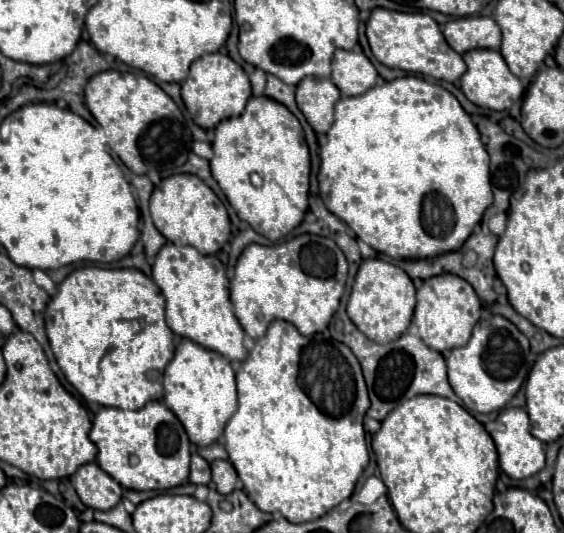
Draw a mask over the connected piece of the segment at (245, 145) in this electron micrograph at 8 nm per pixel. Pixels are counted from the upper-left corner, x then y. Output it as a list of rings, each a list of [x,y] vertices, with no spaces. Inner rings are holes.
[[[266,96],[250,98],[242,116],[222,120],[214,128],[212,148],[214,148],[214,158],[210,160],[212,176],[240,220],[248,222],[258,234],[262,234],[268,240],[284,238],[302,222],[308,210],[310,156],[308,156],[308,146],[304,140],[302,126],[296,120],[296,116],[288,112],[288,108],[284,108],[282,104],[276,104],[276,100],[268,100]]]

